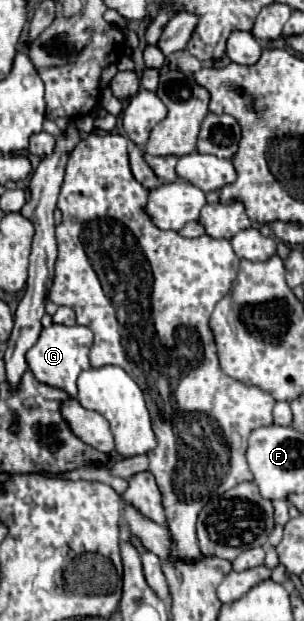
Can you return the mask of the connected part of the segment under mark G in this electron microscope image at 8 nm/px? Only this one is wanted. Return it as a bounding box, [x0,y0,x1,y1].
[26,324,94,398]

